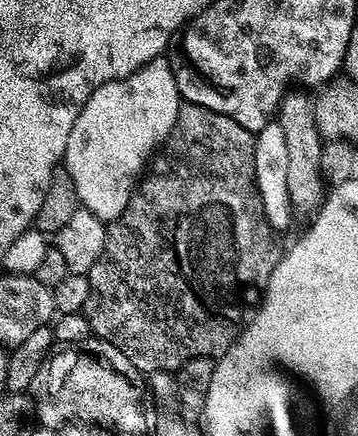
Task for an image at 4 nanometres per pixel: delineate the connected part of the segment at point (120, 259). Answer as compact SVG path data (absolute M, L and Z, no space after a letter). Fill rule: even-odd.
M189 103L178 106L178 118L173 131L161 149L154 154L148 165L148 172L141 178L140 191L131 195L128 207L124 207L122 216L106 230L106 252L89 271L90 294L85 307L85 315L95 338L110 341L143 375L176 371L188 359L193 357L219 358L229 351L232 343L242 334L254 319L256 310L261 306L262 298L268 287L268 279L272 279L272 271L276 271L276 263L280 263L284 252L278 246L279 234L268 223L262 200L258 194L256 183L256 143L255 134L248 132L236 119L224 115L220 111L212 111L208 107L200 107Z

